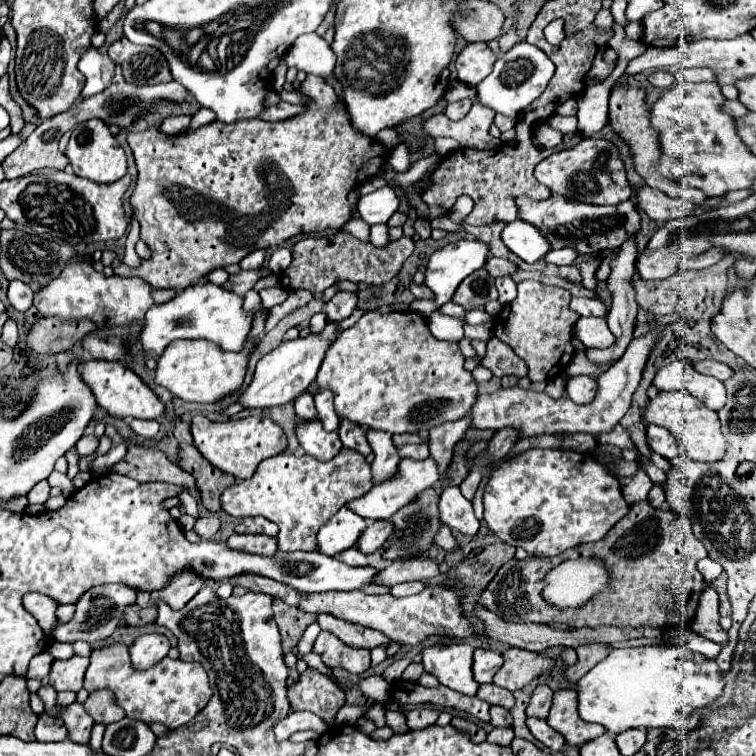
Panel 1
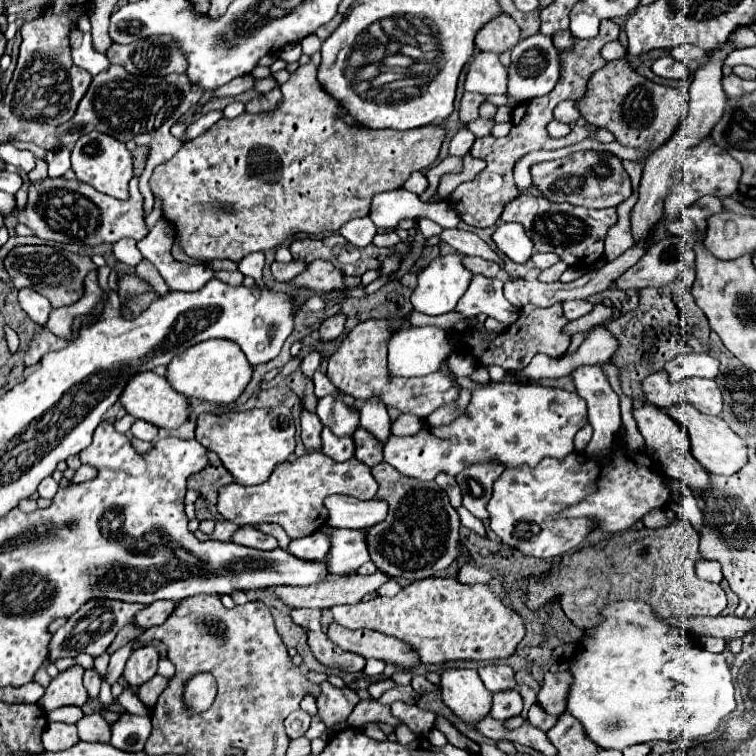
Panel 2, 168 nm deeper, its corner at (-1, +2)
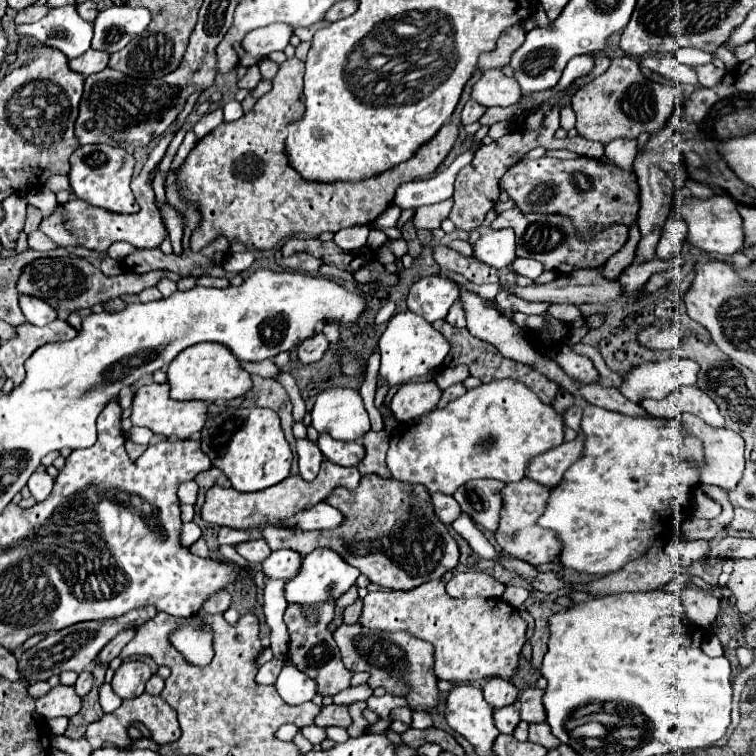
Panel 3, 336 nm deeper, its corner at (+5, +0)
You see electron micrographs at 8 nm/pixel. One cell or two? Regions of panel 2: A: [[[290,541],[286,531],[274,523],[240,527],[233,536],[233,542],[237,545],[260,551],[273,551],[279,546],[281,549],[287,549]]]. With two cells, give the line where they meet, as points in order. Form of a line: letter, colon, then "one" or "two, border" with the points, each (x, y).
A: two, border (254, 526), (269, 534), (278, 546)

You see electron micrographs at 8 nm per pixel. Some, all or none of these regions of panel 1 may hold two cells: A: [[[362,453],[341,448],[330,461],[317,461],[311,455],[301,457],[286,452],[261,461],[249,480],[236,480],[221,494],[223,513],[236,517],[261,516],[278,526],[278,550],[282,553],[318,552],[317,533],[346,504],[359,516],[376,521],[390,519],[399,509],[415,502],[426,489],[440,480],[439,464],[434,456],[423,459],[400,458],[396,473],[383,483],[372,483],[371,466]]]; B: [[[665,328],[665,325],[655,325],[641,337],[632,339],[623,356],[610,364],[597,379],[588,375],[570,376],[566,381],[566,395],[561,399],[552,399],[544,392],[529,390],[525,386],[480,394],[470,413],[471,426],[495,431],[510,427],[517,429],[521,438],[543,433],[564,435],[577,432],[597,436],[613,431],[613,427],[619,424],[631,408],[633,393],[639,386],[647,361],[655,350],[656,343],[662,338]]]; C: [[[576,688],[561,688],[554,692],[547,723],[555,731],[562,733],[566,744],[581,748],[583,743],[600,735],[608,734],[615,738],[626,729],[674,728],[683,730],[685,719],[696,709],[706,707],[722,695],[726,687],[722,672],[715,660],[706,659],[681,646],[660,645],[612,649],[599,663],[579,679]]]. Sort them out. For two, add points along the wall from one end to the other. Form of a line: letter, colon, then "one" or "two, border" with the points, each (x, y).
A: two, border (374, 484), (360, 496), (345, 503)
B: two, border (597, 379), (597, 388), (589, 402), (578, 403), (565, 396)
C: two, border (576, 688), (578, 714), (585, 720), (599, 723), (608, 733)

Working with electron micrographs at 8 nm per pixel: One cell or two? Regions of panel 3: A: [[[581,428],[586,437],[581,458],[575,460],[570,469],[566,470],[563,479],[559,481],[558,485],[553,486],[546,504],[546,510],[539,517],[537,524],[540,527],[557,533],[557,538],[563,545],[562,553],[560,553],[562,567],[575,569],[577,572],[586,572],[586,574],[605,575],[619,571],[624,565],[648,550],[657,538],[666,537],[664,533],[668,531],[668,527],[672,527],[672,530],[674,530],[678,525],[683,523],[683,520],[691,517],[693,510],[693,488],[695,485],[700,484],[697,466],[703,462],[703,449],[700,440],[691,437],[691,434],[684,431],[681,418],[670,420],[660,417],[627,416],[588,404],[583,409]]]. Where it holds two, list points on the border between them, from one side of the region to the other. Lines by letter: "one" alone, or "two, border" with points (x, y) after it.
A: one

